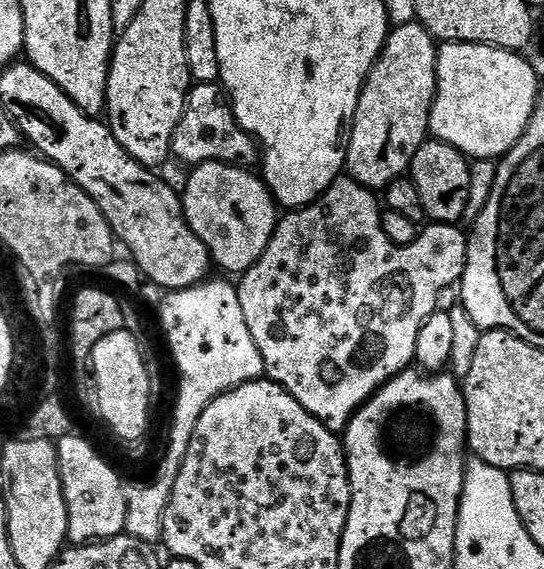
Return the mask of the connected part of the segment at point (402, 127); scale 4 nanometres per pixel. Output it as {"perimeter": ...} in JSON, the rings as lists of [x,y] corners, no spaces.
{"perimeter":[[[417,21],[395,26],[387,34],[386,44],[378,54],[374,68],[371,69],[370,76],[366,78],[366,84],[362,87],[354,122],[349,128],[348,142],[345,144],[345,170],[349,178],[361,187],[378,193],[391,183],[395,183],[397,179],[403,178],[409,172],[412,157],[416,157],[420,145],[428,142],[430,114],[438,92],[438,49],[439,44],[430,34],[430,30]]]}

